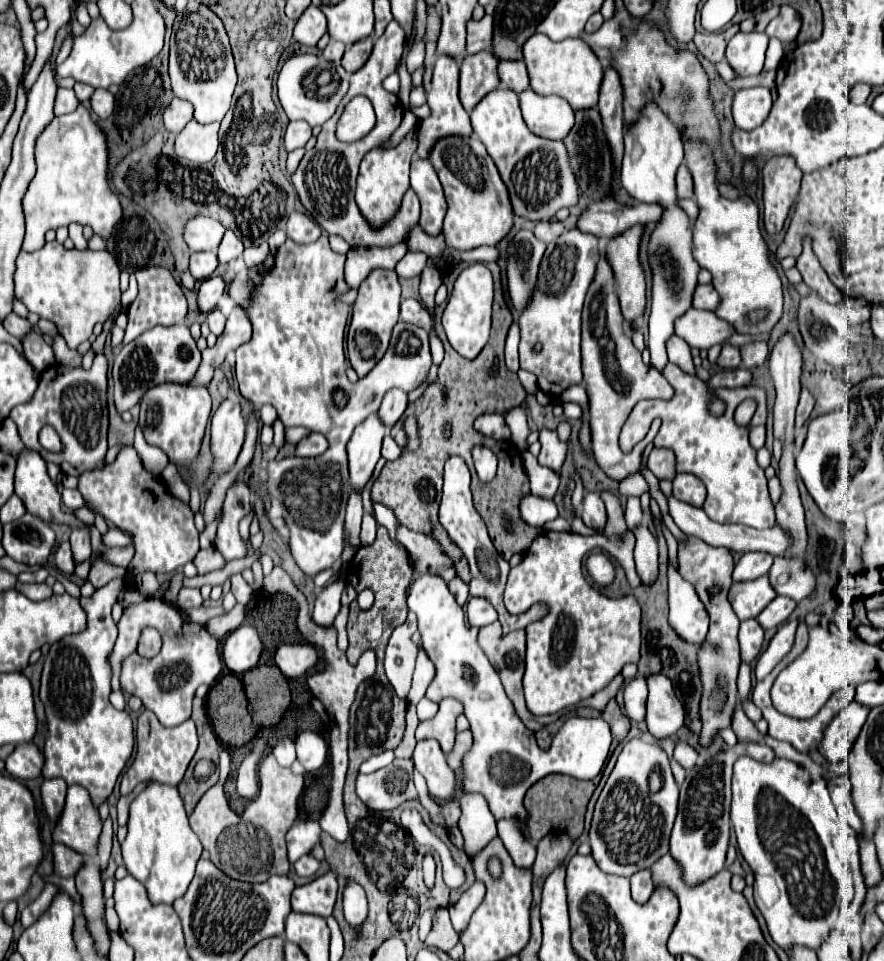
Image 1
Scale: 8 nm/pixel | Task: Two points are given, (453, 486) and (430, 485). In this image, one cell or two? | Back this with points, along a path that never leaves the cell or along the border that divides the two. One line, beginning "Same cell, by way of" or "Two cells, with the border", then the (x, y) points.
Two cells, with the border (442, 499), (444, 467), (446, 461), (448, 461), (448, 459), (452, 456)

